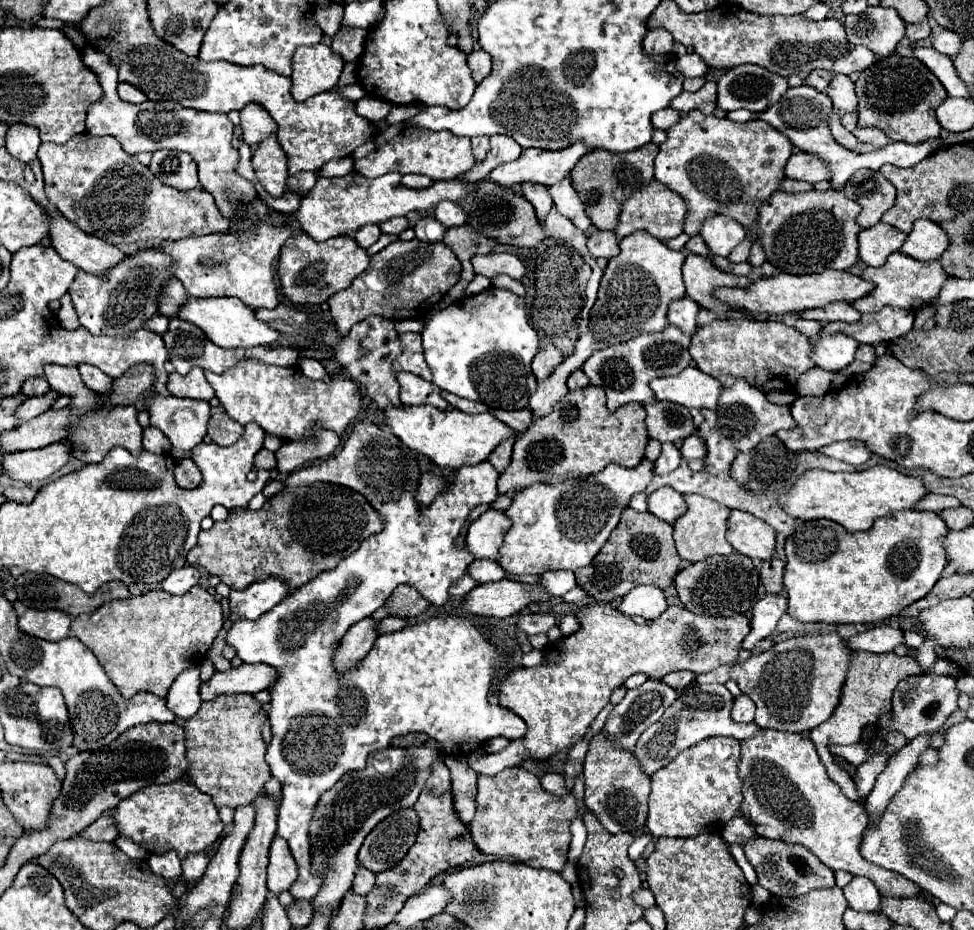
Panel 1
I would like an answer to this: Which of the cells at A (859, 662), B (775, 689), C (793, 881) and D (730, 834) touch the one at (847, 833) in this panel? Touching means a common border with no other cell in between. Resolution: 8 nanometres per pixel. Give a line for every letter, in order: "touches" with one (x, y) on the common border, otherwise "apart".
A: touches (838, 786)
B: touches (781, 731)
C: touches (802, 846)
D: touches (749, 823)

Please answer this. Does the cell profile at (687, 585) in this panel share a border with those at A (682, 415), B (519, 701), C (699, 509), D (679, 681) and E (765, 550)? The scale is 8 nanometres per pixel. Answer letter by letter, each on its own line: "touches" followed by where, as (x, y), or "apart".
A: apart
B: touches (714, 616)
C: touches (714, 555)
D: apart
E: touches (743, 554)

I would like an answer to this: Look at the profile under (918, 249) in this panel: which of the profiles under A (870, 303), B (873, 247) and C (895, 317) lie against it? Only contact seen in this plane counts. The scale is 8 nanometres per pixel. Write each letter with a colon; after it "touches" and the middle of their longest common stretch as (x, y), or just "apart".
A: touches (917, 259)
B: touches (903, 243)
C: apart

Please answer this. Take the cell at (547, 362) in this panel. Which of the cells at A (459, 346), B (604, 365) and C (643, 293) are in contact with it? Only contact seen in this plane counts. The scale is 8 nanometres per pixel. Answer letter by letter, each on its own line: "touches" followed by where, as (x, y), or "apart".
A: touches (531, 366)
B: apart
C: touches (552, 371)

